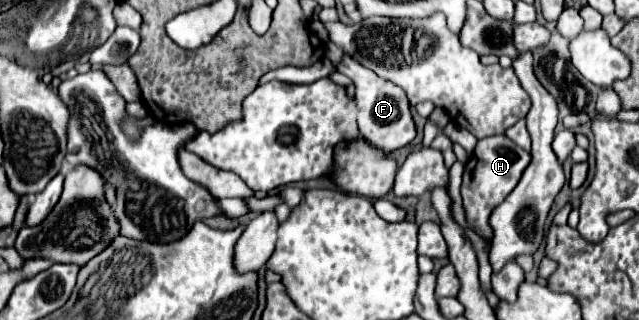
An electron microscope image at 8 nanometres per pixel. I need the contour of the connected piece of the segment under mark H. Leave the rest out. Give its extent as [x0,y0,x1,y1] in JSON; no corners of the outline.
[461,136,531,240]

